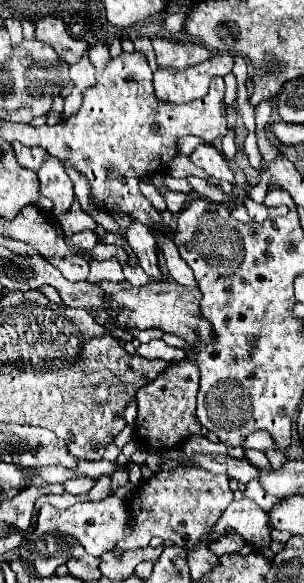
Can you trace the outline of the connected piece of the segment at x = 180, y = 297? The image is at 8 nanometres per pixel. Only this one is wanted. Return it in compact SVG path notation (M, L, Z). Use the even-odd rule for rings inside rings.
M127 279L125 281L99 281L97 287L105 291L105 311L109 321L119 329L149 329L159 327L165 333L173 333L183 337L187 343L195 343L201 335L205 343L211 343L211 323L201 317L199 313L199 299L201 293L197 287L185 287L175 281L155 281L143 287L133 287ZM117 305L117 309L113 309Z

